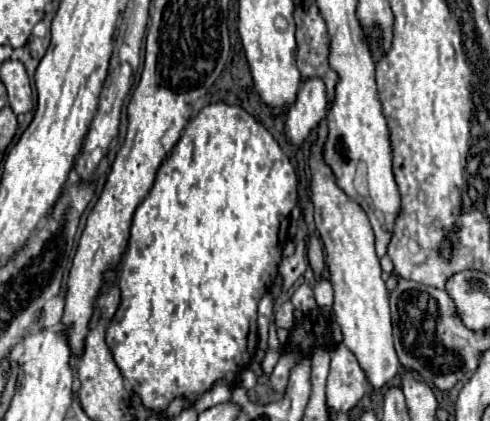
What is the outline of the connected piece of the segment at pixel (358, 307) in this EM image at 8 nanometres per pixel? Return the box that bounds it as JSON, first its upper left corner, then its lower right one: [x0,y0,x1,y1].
[312,122,400,392]

